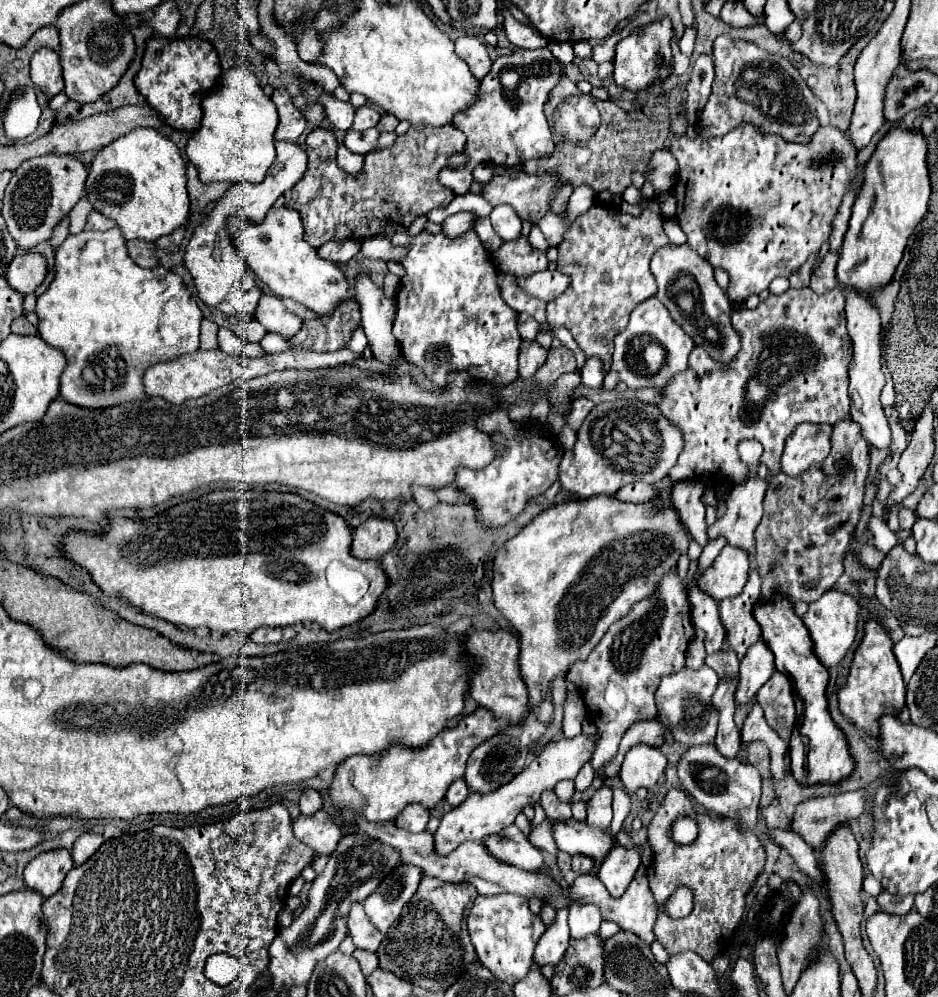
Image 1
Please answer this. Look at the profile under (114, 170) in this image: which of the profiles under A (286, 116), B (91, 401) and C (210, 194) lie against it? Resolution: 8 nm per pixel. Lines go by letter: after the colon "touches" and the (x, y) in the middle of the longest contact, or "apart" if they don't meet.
A: apart
B: touches (121, 232)
C: touches (187, 190)

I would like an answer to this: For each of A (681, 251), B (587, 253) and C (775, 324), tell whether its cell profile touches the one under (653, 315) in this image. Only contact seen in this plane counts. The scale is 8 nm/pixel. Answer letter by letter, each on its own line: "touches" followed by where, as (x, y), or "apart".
A: touches (674, 319)
B: touches (623, 330)
C: touches (680, 371)

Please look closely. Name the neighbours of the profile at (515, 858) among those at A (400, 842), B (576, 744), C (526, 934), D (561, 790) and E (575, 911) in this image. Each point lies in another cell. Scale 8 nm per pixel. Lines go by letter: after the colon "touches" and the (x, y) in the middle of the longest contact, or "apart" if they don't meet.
A: touches (503, 860)
B: touches (497, 831)
C: apart
D: apart
E: apart

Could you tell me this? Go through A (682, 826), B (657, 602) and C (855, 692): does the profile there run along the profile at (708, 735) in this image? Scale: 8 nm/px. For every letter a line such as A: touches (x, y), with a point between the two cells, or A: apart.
A: apart
B: touches (657, 688)
C: apart

